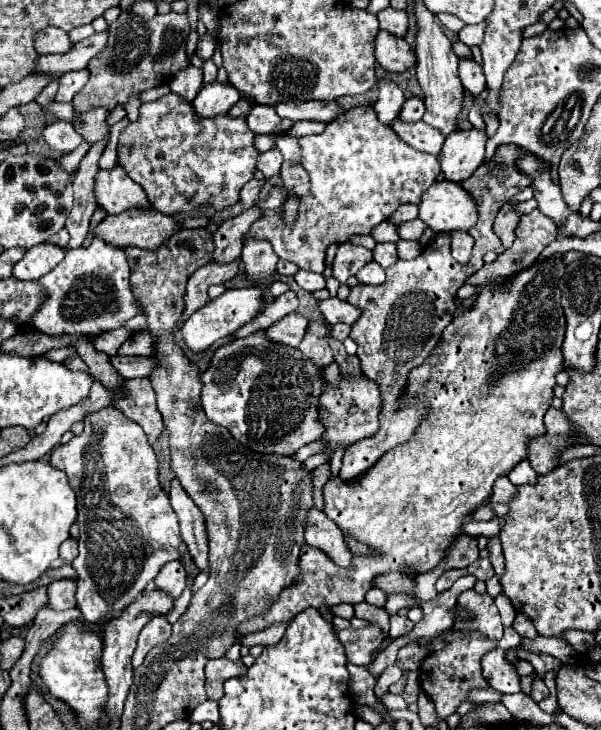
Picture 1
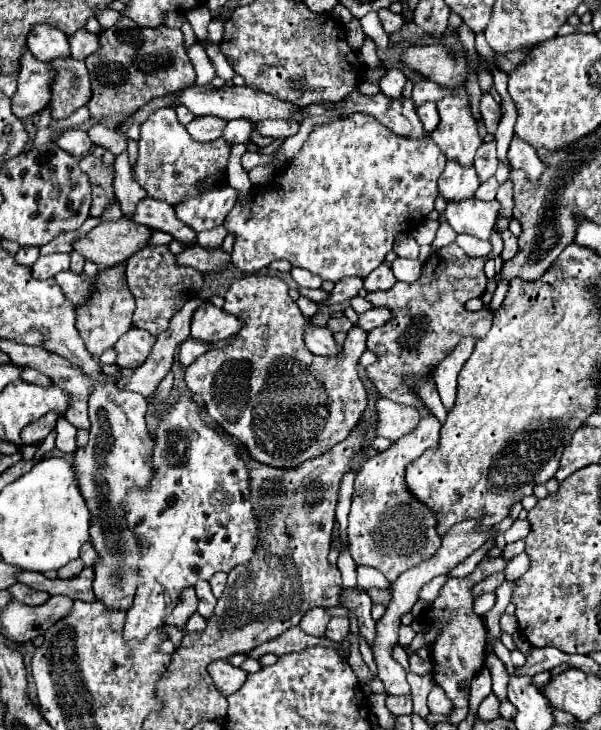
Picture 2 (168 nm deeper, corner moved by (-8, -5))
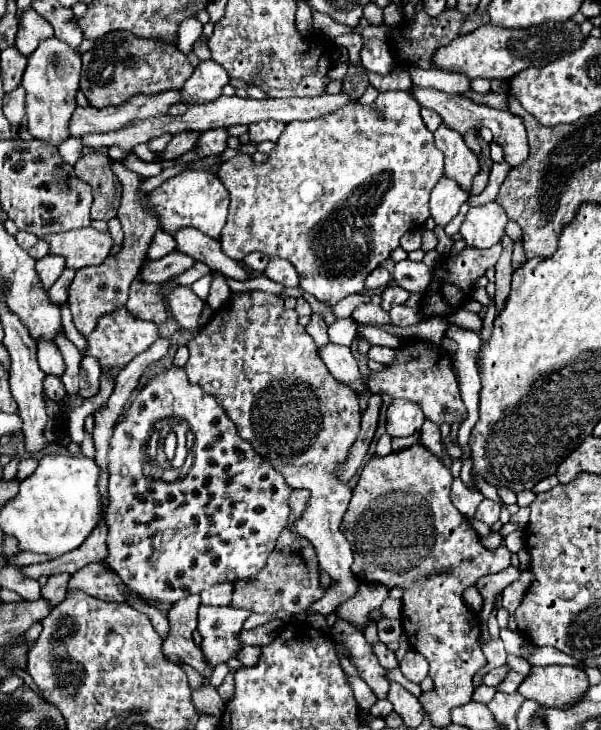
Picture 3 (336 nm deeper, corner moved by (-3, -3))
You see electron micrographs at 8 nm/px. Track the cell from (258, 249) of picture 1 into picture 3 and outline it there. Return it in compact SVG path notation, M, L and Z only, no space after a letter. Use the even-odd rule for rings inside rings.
M260 290L232 294L232 298L210 316L208 324L186 346L190 350L190 358L184 366L188 380L192 384L198 384L204 392L214 394L218 398L222 410L236 424L238 434L244 440L248 440L254 446L254 450L278 474L284 476L288 486L306 488L312 492L302 518L294 522L292 530L296 530L298 534L302 534L314 544L320 570L328 572L332 580L336 580L336 586L330 588L324 594L324 598L314 602L308 610L296 614L292 620L306 622L306 618L312 612L324 616L332 614L340 602L348 600L358 590L358 580L350 572L352 550L340 530L340 522L350 502L352 490L348 488L348 484L340 482L334 476L334 466L336 462L342 462L346 458L348 448L358 434L360 396L348 384L330 376L326 366L318 360L314 340L307 333L306 328L298 324L298 314L294 310L284 308L284 298L280 294L270 294Z

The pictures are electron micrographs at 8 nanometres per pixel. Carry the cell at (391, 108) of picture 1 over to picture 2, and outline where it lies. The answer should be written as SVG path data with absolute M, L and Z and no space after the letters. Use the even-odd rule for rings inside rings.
M397 68L387 70L387 72L379 78L379 86L381 86L383 94L389 96L389 98L399 98L405 82L407 82L405 74L403 74L401 70L397 70Z

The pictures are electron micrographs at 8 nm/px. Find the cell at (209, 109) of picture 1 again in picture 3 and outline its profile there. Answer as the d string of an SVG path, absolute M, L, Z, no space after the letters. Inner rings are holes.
M190 130L190 132L180 132L180 134L174 134L174 138L170 140L170 146L166 146L166 150L160 154L160 158L166 158L166 160L174 160L178 158L180 154L188 152L190 148L194 148L198 144L198 132Z

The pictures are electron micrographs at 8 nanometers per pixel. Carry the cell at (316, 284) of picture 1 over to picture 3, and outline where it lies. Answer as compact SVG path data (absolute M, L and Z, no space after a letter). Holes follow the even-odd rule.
M270 258L270 264L264 272L264 276L268 276L274 282L280 282L284 286L300 286L300 276L294 270L294 266L282 258Z

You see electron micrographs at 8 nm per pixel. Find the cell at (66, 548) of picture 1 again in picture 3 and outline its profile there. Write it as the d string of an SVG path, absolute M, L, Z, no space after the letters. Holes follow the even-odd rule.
M62 572L62 574L54 574L48 578L48 582L42 586L42 596L46 600L50 600L52 606L60 604L66 598L66 586L68 586L70 574Z

